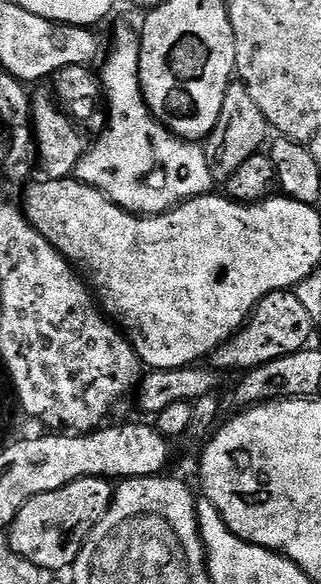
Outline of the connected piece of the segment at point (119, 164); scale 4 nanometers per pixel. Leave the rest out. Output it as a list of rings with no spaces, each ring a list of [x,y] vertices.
[[[121,27],[113,39],[113,48],[104,56],[105,64],[99,67],[103,103],[109,107],[109,124],[105,132],[90,146],[77,165],[75,178],[80,183],[99,189],[112,203],[118,203],[125,211],[134,215],[161,215],[177,204],[198,195],[207,195],[214,190],[215,171],[206,148],[200,142],[181,139],[153,118],[141,92],[139,81],[139,53],[141,40],[138,32],[129,27]]]

